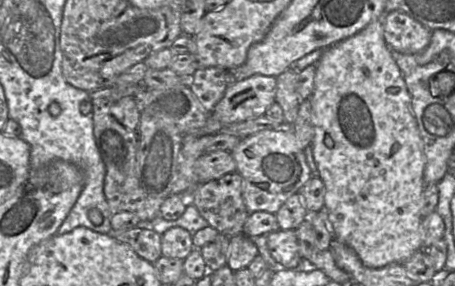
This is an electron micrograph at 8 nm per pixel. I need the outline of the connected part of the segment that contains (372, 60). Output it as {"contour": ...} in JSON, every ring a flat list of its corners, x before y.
{"contour":[[374,20,353,36,325,49,316,63,314,90,309,99,314,126,312,154,325,187,324,210,332,239,352,248,368,268,403,264,422,249,420,210,425,154,411,96,384,39,382,20]]}

